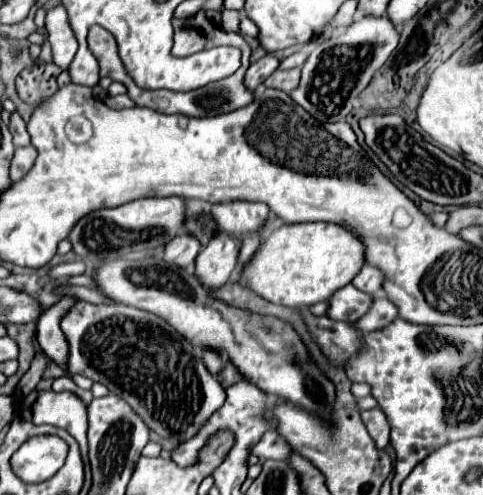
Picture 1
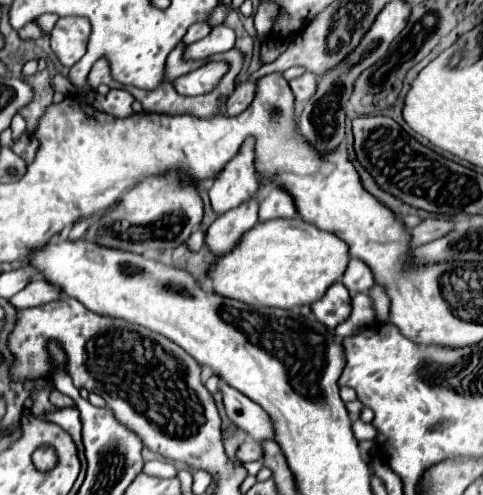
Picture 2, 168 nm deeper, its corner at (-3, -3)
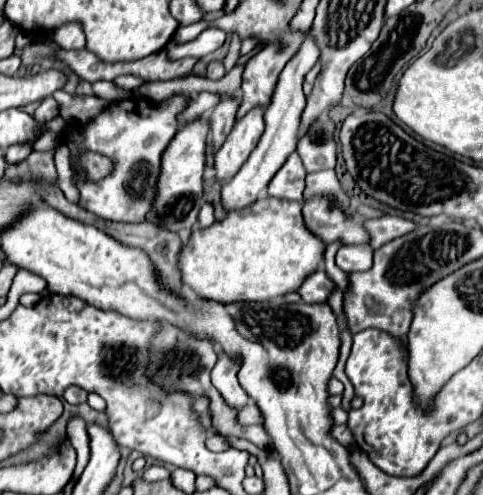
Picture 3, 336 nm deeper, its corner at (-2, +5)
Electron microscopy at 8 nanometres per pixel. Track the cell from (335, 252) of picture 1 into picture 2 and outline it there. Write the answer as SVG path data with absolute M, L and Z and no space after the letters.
M273 218L267 222L257 222L251 230L247 230L233 250L213 260L207 274L213 280L213 290L225 298L255 306L293 308L311 304L311 300L319 300L319 296L323 296L331 282L339 280L343 268L347 266L347 260L347 246L343 246L341 240L331 236L329 232L323 232L303 222L301 218Z

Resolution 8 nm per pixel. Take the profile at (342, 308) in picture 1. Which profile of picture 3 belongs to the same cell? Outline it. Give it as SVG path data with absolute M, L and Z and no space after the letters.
M324 270L308 276L302 288L298 288L298 294L306 304L326 304L332 292L334 292L334 282L326 276Z

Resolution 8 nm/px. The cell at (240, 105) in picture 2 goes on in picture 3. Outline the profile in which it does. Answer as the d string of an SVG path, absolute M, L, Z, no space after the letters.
M226 98L222 100L212 112L210 112L210 134L212 134L212 144L214 144L214 152L222 146L222 142L226 140L226 136L230 134L230 128L236 122L236 110L240 106L240 98Z

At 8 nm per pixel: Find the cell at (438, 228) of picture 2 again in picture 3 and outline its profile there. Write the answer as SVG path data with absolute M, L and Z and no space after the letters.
M382 216L382 218L372 218L366 220L366 230L370 232L370 246L382 248L384 244L388 244L390 240L396 240L408 232L412 232L418 224L412 220L406 220L402 216Z

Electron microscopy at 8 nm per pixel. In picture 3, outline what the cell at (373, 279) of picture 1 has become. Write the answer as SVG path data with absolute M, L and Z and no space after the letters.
M342 246L336 254L336 266L344 270L346 274L350 272L366 272L372 264L372 248L370 246Z

